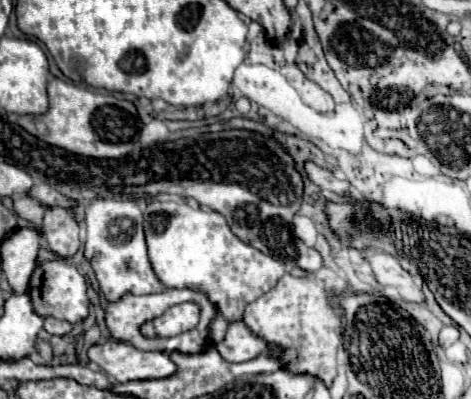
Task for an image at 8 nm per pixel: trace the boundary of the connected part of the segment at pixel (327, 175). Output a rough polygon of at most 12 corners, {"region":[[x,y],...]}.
{"region":[[305,163],[305,171],[323,191],[349,195],[349,183],[335,179],[329,169]]}

